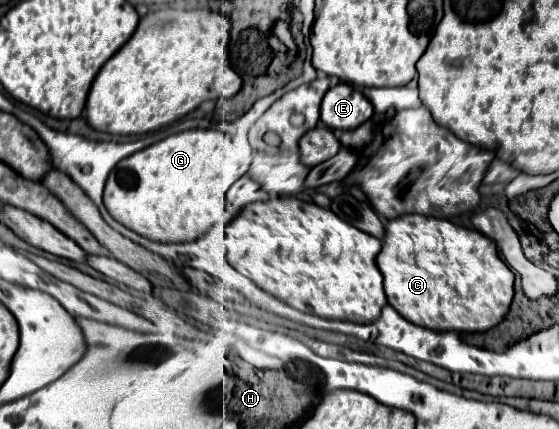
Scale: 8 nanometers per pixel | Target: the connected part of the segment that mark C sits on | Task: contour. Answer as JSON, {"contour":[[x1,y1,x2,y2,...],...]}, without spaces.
{"contour":[[413,213,385,221,385,239,377,255,377,267,383,273,387,303,407,321,435,331,487,331,503,319,513,299,513,271,499,257,497,245,483,233,453,225,447,219]]}

